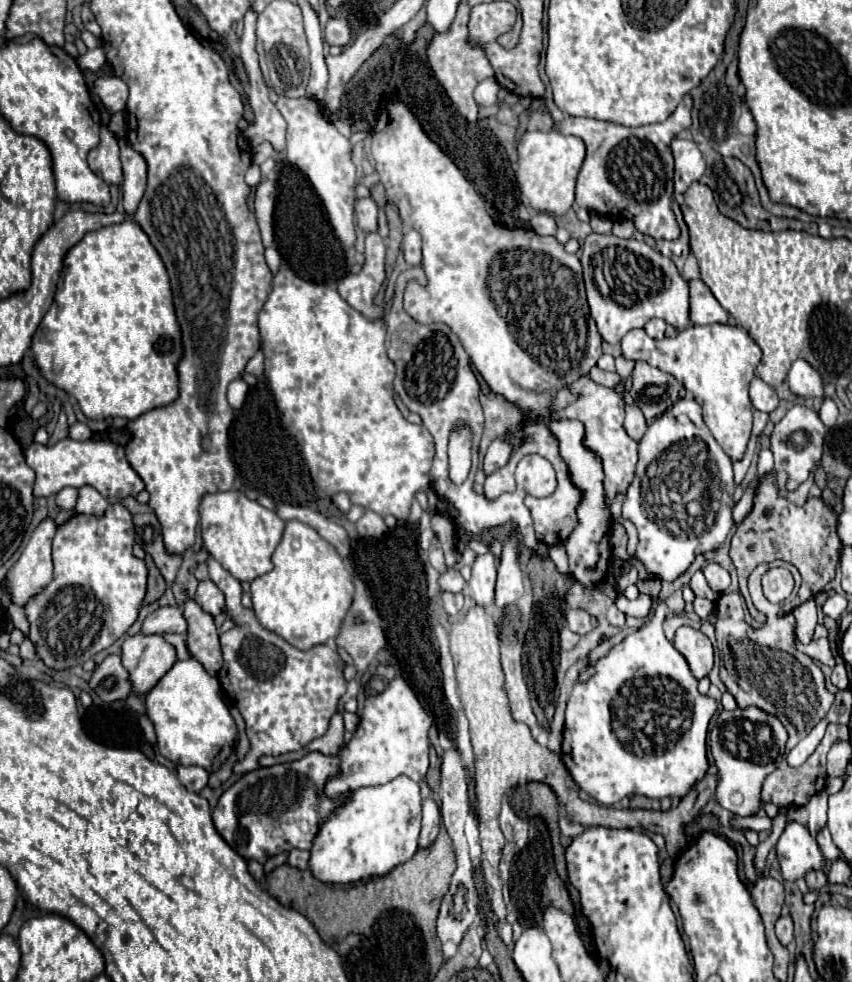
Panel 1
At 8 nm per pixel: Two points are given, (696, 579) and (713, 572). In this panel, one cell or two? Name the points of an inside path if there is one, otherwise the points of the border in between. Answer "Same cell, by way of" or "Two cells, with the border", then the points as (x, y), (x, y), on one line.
Two cells, with the border (702, 570), (703, 574), (705, 575), (705, 578), (707, 579), (707, 584), (709, 584), (709, 588), (711, 588), (713, 592), (716, 592), (720, 595)

